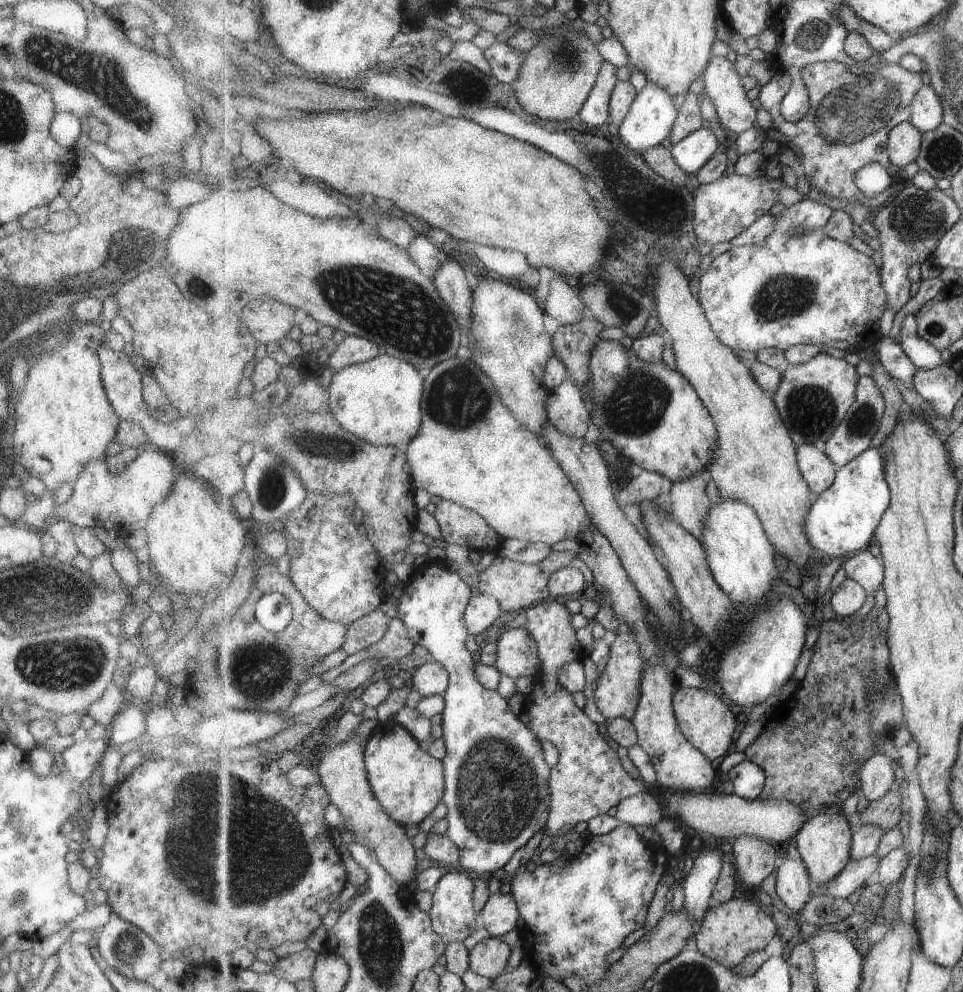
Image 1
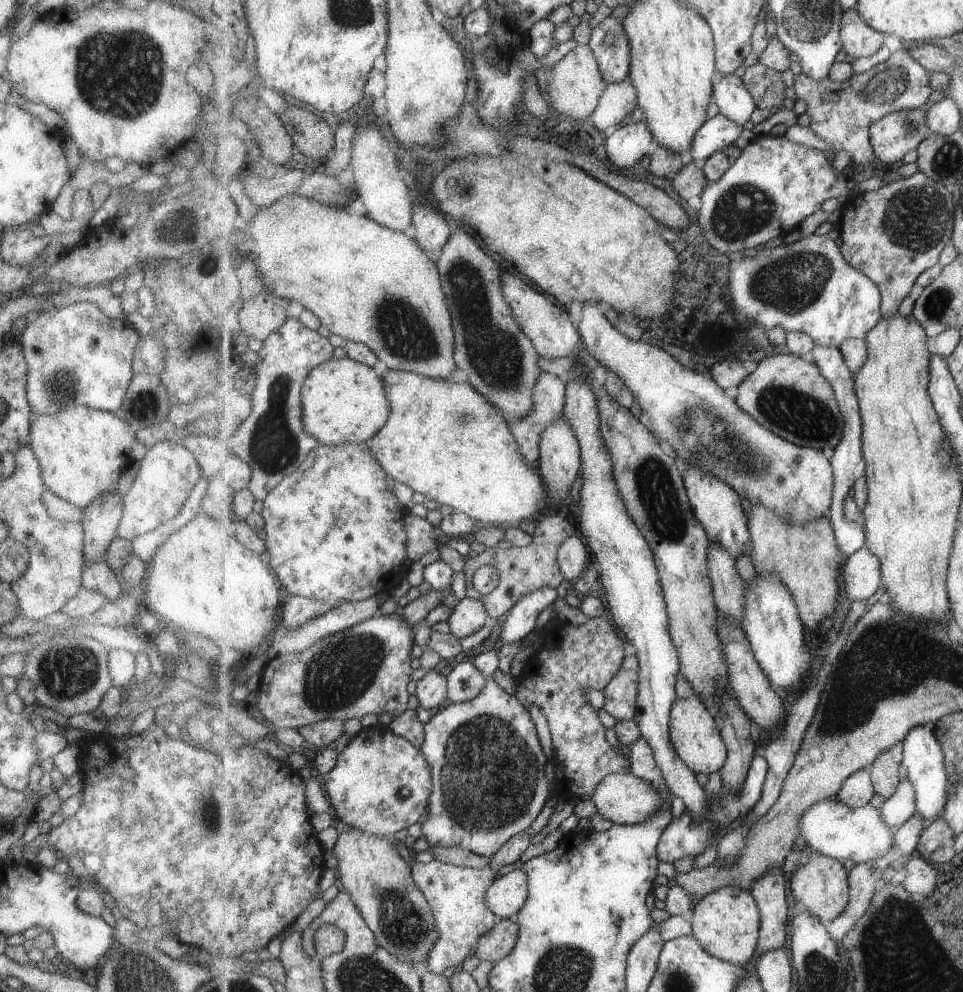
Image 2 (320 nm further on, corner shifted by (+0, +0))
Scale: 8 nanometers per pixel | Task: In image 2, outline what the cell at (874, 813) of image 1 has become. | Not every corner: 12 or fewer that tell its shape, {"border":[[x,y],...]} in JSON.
{"border":[[890,750],[877,757],[871,774],[885,800],[897,792],[901,768]]}

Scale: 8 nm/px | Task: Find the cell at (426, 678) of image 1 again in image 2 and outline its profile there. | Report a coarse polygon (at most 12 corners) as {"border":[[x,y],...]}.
{"border":[[445,667],[417,682],[420,706],[433,710],[448,698]]}

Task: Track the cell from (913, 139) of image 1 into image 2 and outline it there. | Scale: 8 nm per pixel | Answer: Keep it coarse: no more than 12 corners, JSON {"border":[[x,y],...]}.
{"border":[[900,110],[874,124],[877,161],[897,166],[931,133],[926,112]]}

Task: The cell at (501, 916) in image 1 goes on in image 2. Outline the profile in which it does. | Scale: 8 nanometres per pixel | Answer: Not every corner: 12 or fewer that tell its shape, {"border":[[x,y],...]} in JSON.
{"border":[[513,869],[488,890],[502,919],[515,919],[529,896],[528,874]]}

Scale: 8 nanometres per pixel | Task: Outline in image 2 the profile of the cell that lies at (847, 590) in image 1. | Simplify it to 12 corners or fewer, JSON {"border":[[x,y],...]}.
{"border":[[867,546],[847,557],[849,600],[867,600],[884,584]]}

